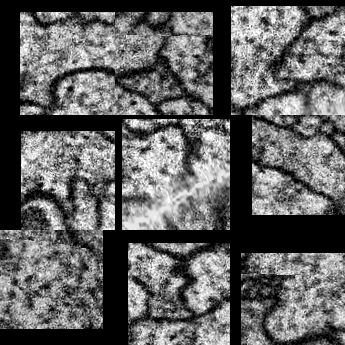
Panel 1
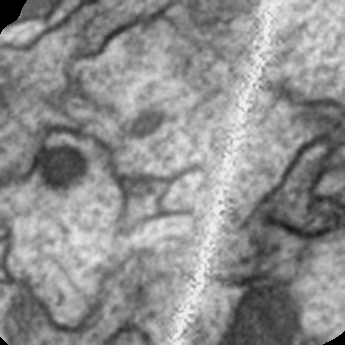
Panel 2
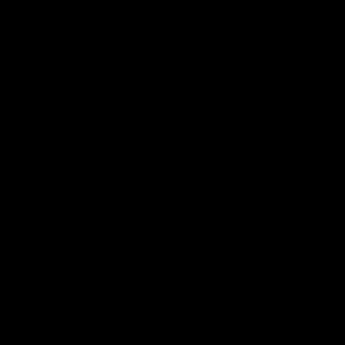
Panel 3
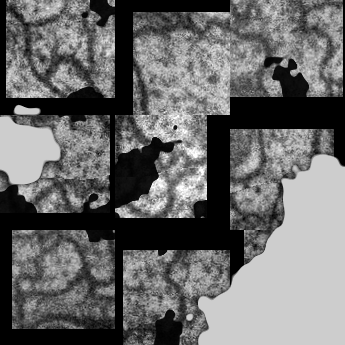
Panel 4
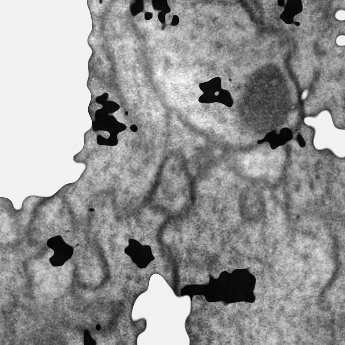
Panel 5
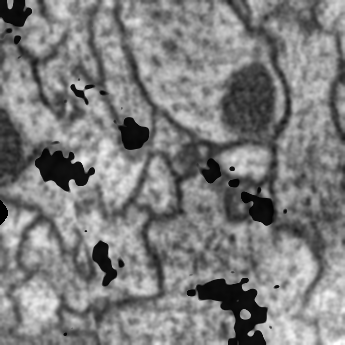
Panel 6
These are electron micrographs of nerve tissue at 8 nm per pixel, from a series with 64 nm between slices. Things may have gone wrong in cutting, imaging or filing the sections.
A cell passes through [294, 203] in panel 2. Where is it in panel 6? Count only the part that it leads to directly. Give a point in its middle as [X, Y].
[42, 253]

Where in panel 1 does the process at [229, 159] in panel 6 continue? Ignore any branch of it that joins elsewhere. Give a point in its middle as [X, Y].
[83, 224]

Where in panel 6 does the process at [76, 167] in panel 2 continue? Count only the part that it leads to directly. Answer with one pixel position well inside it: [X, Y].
[198, 62]

